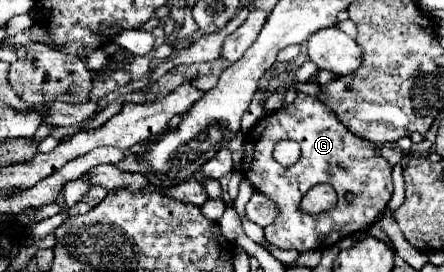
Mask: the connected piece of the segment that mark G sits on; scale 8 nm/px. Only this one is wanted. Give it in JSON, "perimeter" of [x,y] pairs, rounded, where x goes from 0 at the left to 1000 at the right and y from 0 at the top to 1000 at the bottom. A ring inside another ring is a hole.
{"perimeter":[[[671,338],[658,382],[635,390],[613,419],[599,419],[568,471],[568,485],[554,493],[545,625],[550,654],[581,706],[608,728],[626,765],[626,794],[613,824],[595,838],[595,860],[604,890],[622,897],[635,919],[689,926],[712,912],[748,912],[770,875],[833,838],[847,816],[851,779],[869,765],[883,721],[883,610],[856,574],[842,537],[833,537],[829,515],[793,493],[734,382],[685,338]],[[640,507],[667,515],[680,544],[671,596],[649,618],[626,603],[613,574],[617,537]],[[721,669],[739,669],[752,684],[761,713],[761,750],[748,772],[721,779],[712,794],[680,779],[680,728],[703,684]],[[779,706],[802,713],[797,743],[779,735]]]}

